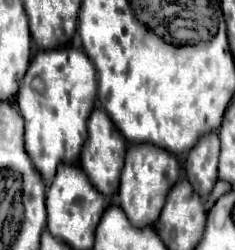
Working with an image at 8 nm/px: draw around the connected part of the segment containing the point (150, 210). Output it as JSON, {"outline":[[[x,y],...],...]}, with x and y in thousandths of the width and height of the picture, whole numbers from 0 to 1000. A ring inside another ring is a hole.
{"outline":[[[545,584],[545,616],[536,616],[536,656],[528,656],[528,696],[511,712],[511,832],[528,840],[528,856],[545,864],[545,880],[562,888],[562,904],[579,912],[621,912],[621,904],[655,904],[715,768],[740,752],[740,736],[766,712],[766,656],[757,640],[715,616],[706,600],[681,600],[672,584]]]}

